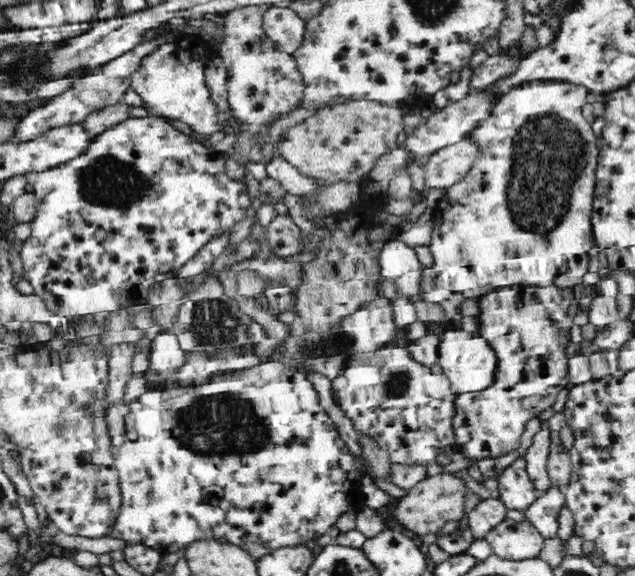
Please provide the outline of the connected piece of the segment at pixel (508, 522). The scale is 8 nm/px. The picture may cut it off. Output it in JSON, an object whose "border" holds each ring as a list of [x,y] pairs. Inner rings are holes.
{"border":[[[505,518],[505,521],[492,529],[486,537],[494,555],[511,560],[538,557],[543,539],[531,522],[517,523],[511,518]]]}

